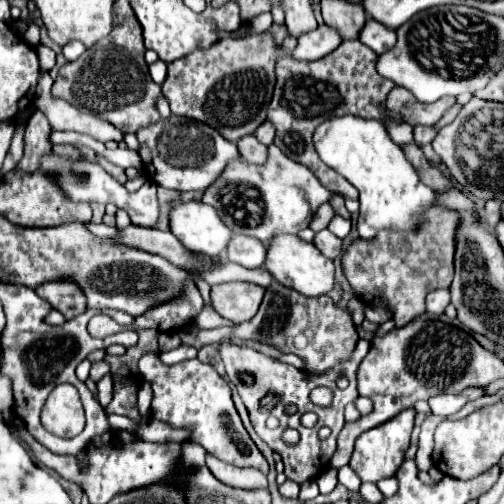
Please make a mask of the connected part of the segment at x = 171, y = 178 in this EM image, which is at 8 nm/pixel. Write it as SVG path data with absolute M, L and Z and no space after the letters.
M170 116L170 120L158 120L156 124L138 130L136 136L140 142L138 154L148 178L164 188L178 192L208 190L216 182L216 178L220 178L220 172L224 172L228 162L240 158L238 146L234 142L228 142L212 126L190 118Z

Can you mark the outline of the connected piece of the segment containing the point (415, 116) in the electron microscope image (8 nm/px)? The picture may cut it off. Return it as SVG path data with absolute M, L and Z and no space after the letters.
M396 86L388 94L386 104L388 104L388 108L398 110L402 114L402 120L408 122L408 124L412 124L412 126L418 126L418 124L434 126L442 118L442 114L456 104L456 98L444 96L444 98L440 98L434 104L422 104L406 88Z

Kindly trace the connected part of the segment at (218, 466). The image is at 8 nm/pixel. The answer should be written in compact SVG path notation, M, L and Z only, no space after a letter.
M210 454L206 458L206 466L222 484L228 484L232 488L268 488L266 476L256 468L236 468Z

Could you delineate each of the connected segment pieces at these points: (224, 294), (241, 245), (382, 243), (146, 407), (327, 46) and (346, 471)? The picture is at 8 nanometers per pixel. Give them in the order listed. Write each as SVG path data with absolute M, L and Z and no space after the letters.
M228 282L212 286L212 306L234 324L248 322L262 302L264 288L248 282Z
M234 234L228 244L228 260L236 262L244 268L260 268L266 260L266 246L260 240L252 240L242 234Z
M434 206L426 214L426 224L420 232L380 232L376 238L354 240L342 258L344 274L356 296L371 306L390 306L396 326L406 326L424 314L424 298L430 290L448 288L454 276L456 232L460 228L458 212L444 206Z
M144 382L142 388L138 390L138 412L142 418L150 414L150 402L152 402L152 388L148 382Z
M322 24L314 32L308 32L298 38L298 46L294 48L292 56L296 60L318 60L332 52L340 42L342 38L332 28Z
M350 466L338 468L338 482L342 482L348 490L358 490L360 488L360 478L352 472Z

